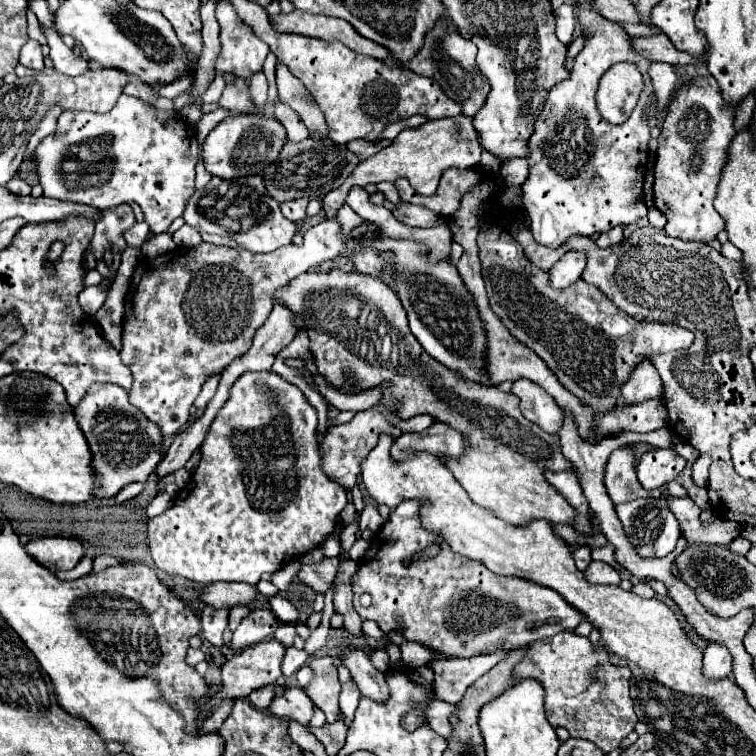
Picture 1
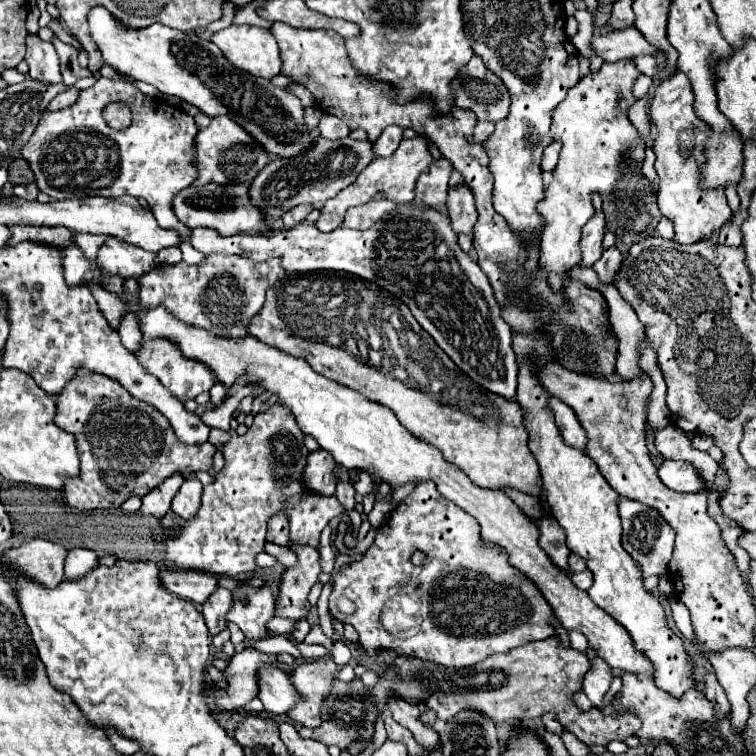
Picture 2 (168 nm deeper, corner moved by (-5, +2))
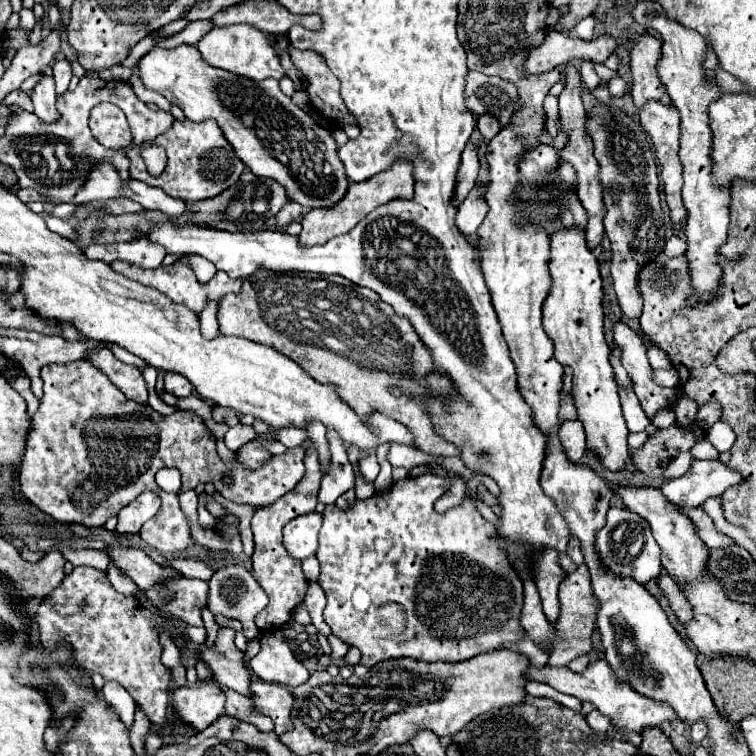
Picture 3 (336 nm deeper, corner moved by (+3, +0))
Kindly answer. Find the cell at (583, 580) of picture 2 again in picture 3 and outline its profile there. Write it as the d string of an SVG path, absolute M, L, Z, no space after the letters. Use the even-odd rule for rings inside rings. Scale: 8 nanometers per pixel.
M581 564L573 574L567 574L559 586L561 616L555 622L555 648L549 654L551 666L567 666L573 658L593 650L591 634L595 630L595 600L591 600L591 576L587 566Z

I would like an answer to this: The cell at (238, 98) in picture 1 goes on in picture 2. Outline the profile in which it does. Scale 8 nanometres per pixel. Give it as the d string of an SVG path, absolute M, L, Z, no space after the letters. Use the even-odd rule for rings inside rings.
M93 6L87 14L87 22L91 38L103 54L103 62L117 72L147 82L163 94L177 96L183 102L201 108L207 116L227 114L259 140L269 154L291 158L313 144L315 136L311 136L303 122L303 106L299 98L283 88L271 86L265 78L233 68L211 40L163 24L139 30L125 28L105 6Z

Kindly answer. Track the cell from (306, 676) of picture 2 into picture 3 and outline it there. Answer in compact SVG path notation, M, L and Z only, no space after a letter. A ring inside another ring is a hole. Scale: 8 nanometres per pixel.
M257 680L251 684L251 694L255 708L273 720L273 732L279 736L291 728L291 708L293 696L283 684L271 684Z

